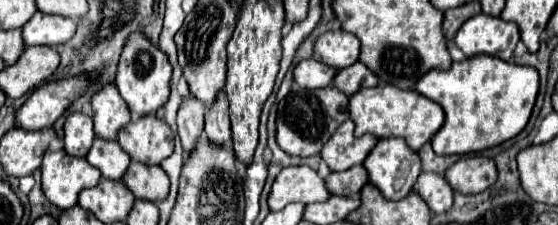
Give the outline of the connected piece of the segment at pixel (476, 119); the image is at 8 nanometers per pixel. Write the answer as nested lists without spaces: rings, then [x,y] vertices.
[[[473,56],[465,58],[463,62],[453,62],[449,70],[429,70],[415,86],[415,90],[431,100],[435,100],[443,112],[445,112],[445,122],[439,128],[439,132],[433,136],[431,144],[437,154],[469,154],[469,152],[479,152],[491,146],[497,146],[513,136],[517,136],[533,110],[537,90],[539,90],[539,74],[531,66],[519,66],[519,64],[509,64],[505,60],[497,60],[493,56]]]

